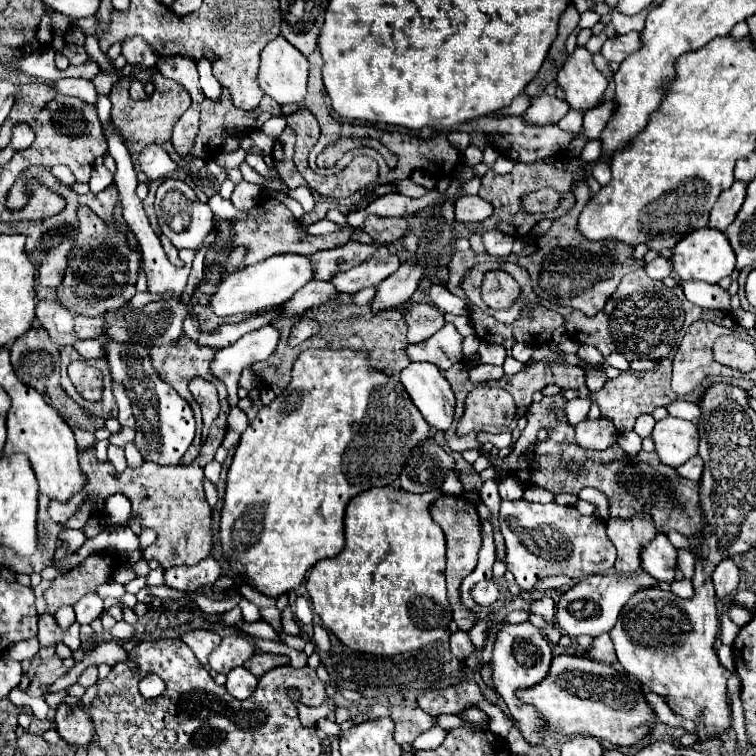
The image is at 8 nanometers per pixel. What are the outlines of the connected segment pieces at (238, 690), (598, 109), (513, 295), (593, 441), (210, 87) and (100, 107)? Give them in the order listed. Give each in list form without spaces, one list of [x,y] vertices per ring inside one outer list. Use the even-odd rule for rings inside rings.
[[[237,666],[227,674],[225,688],[237,700],[247,700],[253,694],[253,690],[257,688],[257,678],[247,668]]]
[[[613,100],[605,102],[603,106],[595,106],[593,110],[589,110],[589,114],[585,114],[585,122],[583,122],[583,130],[581,134],[589,136],[591,140],[597,140],[601,130],[605,128],[605,122],[611,118],[613,114]]]
[[[491,270],[483,278],[481,294],[483,294],[483,302],[489,308],[505,310],[511,306],[513,300],[519,298],[519,284],[503,270]]]
[[[585,418],[575,426],[575,434],[577,434],[577,442],[583,448],[589,450],[605,450],[611,444],[617,442],[617,428],[613,426],[613,422],[609,422],[609,418]]]
[[[199,58],[199,60],[195,60],[195,66],[197,66],[197,70],[199,70],[201,90],[205,92],[207,98],[217,100],[219,94],[221,94],[221,84],[217,82],[217,78],[215,78],[213,72],[211,72],[211,62],[205,60],[205,58]]]
[[[97,94],[97,112],[99,112],[99,120],[107,124],[111,118],[111,100],[107,96]]]

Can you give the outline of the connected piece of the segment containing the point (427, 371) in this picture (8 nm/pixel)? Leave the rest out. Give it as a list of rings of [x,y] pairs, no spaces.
[[[411,362],[401,370],[401,382],[423,418],[435,430],[445,432],[453,422],[455,396],[443,372],[429,362]]]

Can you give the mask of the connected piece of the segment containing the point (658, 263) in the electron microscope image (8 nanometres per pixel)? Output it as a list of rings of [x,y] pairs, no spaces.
[[[655,258],[655,260],[651,260],[651,262],[645,266],[647,276],[653,278],[653,280],[663,280],[665,276],[669,276],[671,270],[673,270],[673,266],[671,266],[671,262],[669,262],[667,258]]]

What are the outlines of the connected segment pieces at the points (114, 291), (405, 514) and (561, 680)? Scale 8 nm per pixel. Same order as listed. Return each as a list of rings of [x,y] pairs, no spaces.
[[[81,212],[81,226],[75,246],[69,254],[69,268],[65,272],[65,280],[57,288],[59,302],[83,316],[99,316],[107,310],[115,310],[127,304],[135,294],[139,268],[139,252],[131,250],[117,230],[107,228],[93,212]]]
[[[383,486],[369,488],[349,502],[345,510],[347,546],[337,558],[319,560],[313,566],[307,578],[307,592],[323,626],[351,650],[373,656],[395,656],[433,644],[447,632],[453,616],[445,588],[445,536],[429,516],[431,502],[441,495],[440,488],[414,494]]]
[[[561,654],[553,658],[549,676],[527,690],[519,690],[517,696],[523,702],[531,702],[539,708],[547,720],[547,728],[561,736],[595,736],[617,746],[633,746],[647,738],[655,724],[655,712],[647,704],[639,680],[627,674],[619,664],[609,666],[591,662],[585,656]]]

